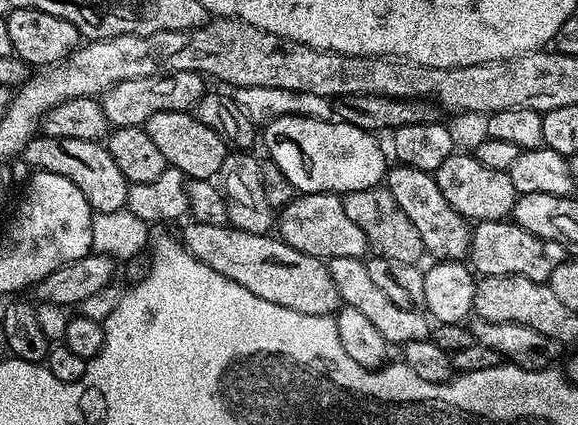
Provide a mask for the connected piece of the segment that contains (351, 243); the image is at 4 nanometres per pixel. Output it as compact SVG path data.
M309 192L296 195L277 216L277 236L289 246L310 256L330 258L333 256L368 255L369 249L361 226L356 226L345 214L345 206L338 195L330 192Z

